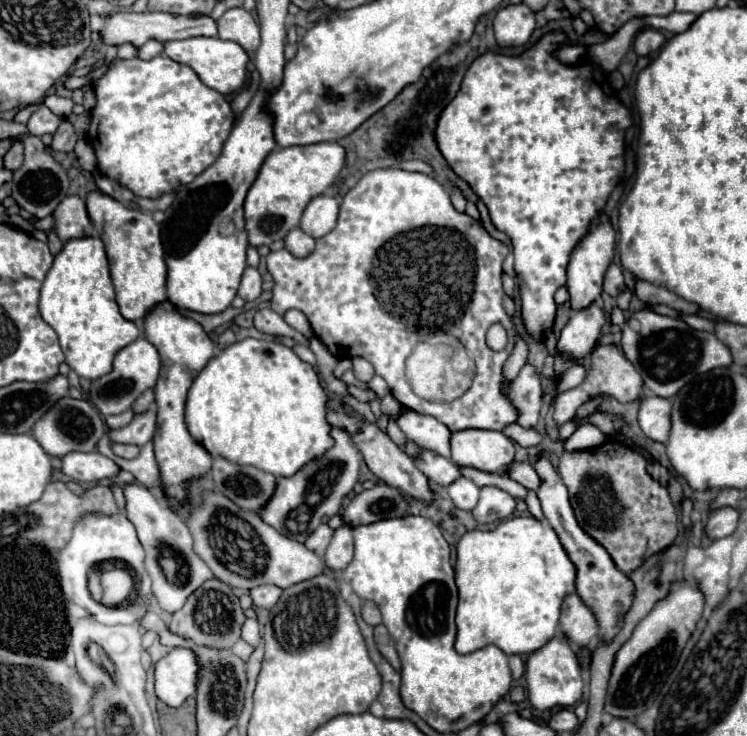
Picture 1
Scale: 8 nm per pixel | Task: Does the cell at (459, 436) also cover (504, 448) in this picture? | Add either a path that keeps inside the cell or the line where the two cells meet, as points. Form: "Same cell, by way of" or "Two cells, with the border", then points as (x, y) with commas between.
Same cell, by way of (482, 436)

